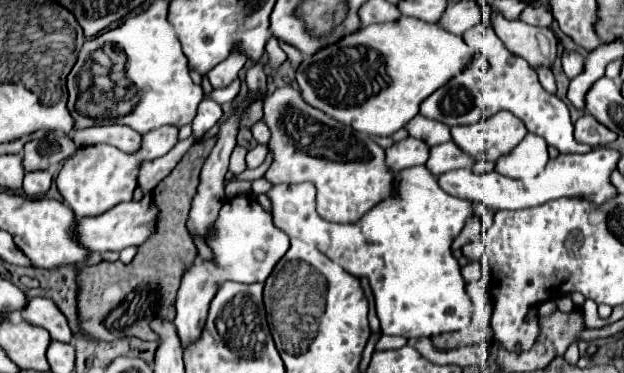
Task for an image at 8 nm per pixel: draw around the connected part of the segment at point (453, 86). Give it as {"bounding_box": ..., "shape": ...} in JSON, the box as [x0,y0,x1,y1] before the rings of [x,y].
{"bounding_box":[421,24,591,154],"shape":[[[477,24],[471,32],[463,34],[463,40],[477,50],[475,64],[461,72],[459,76],[451,78],[447,86],[433,92],[423,104],[421,114],[433,120],[439,120],[447,126],[461,126],[461,124],[475,124],[485,116],[493,116],[501,110],[509,110],[517,118],[521,118],[529,132],[541,136],[549,146],[557,148],[559,152],[583,154],[589,152],[591,146],[579,144],[573,136],[573,122],[569,116],[569,108],[563,100],[549,94],[537,78],[537,72],[521,58],[515,56],[505,48],[493,28],[485,24]]]}

